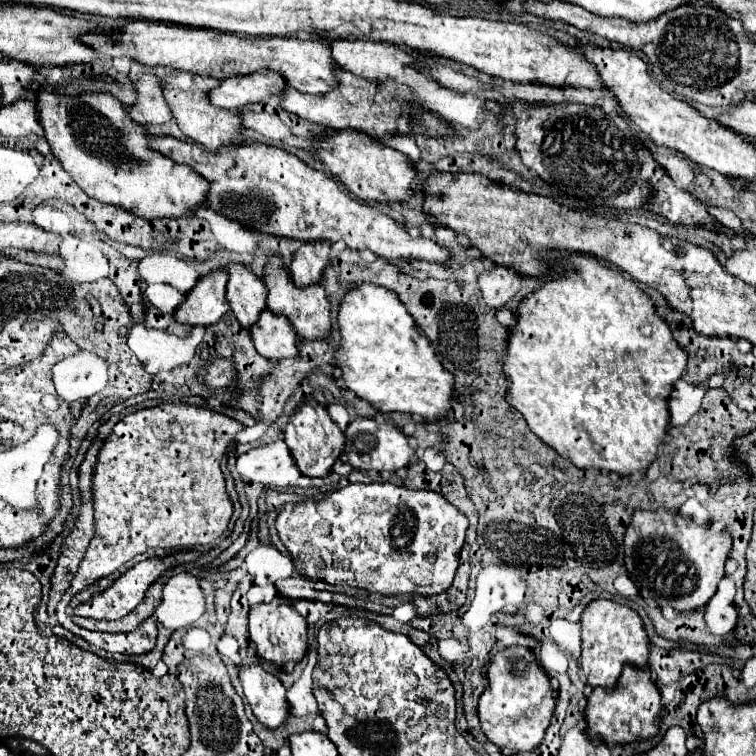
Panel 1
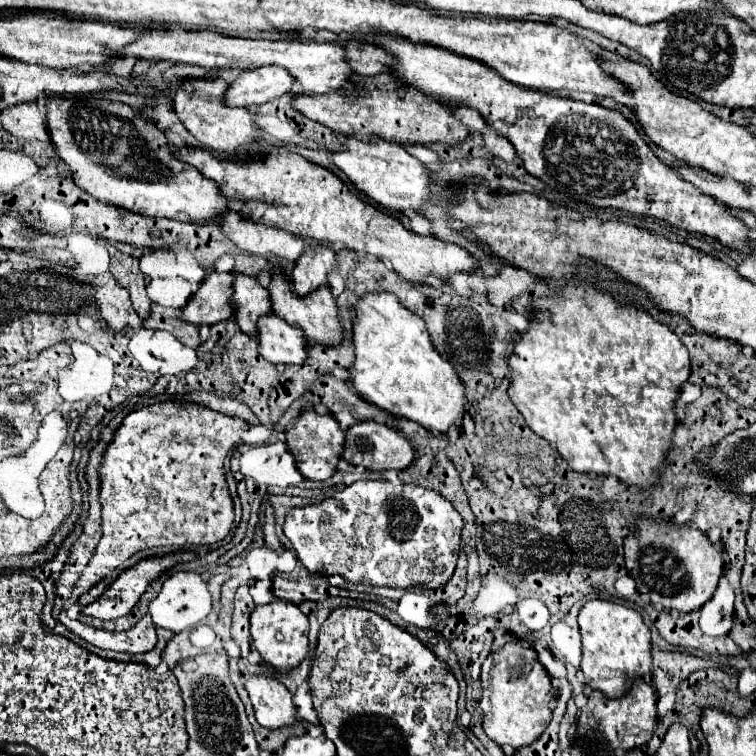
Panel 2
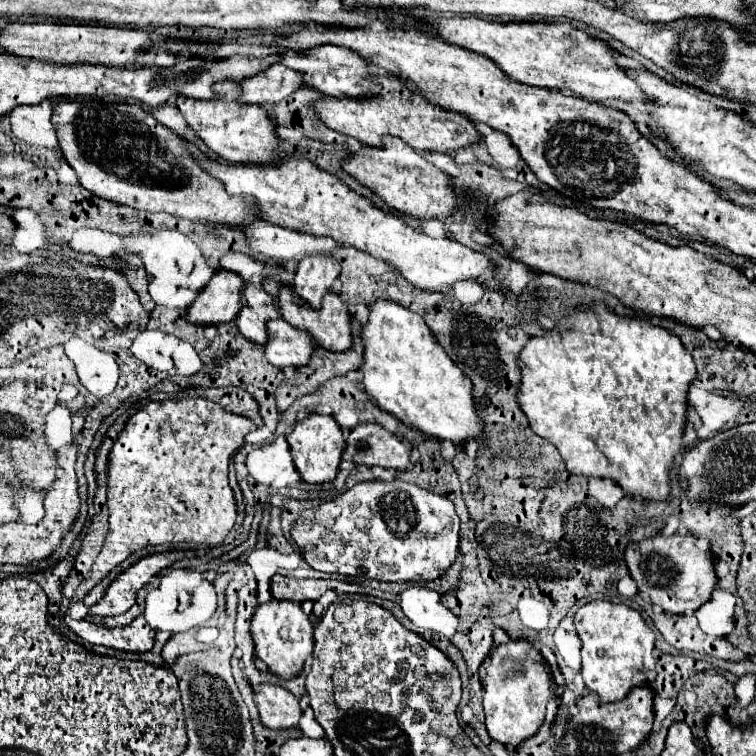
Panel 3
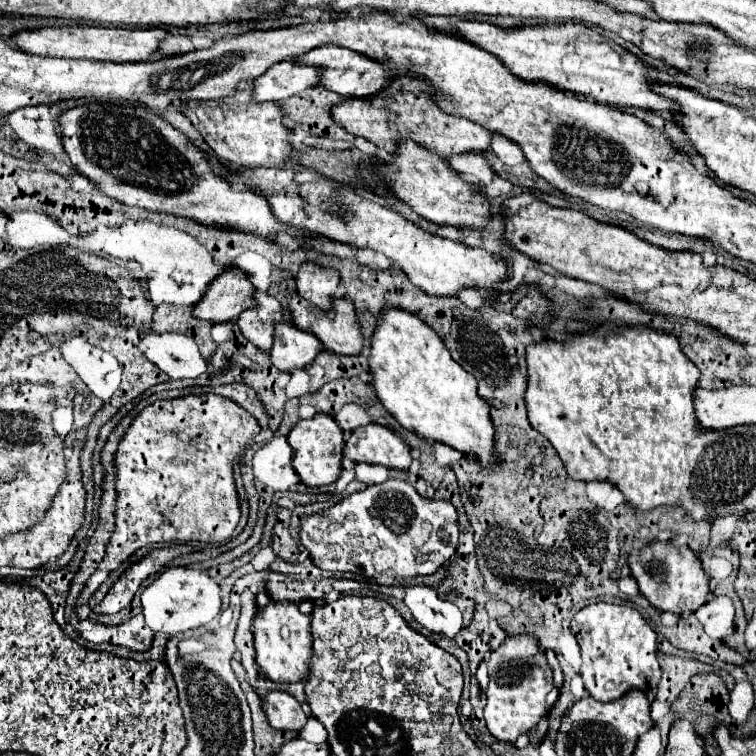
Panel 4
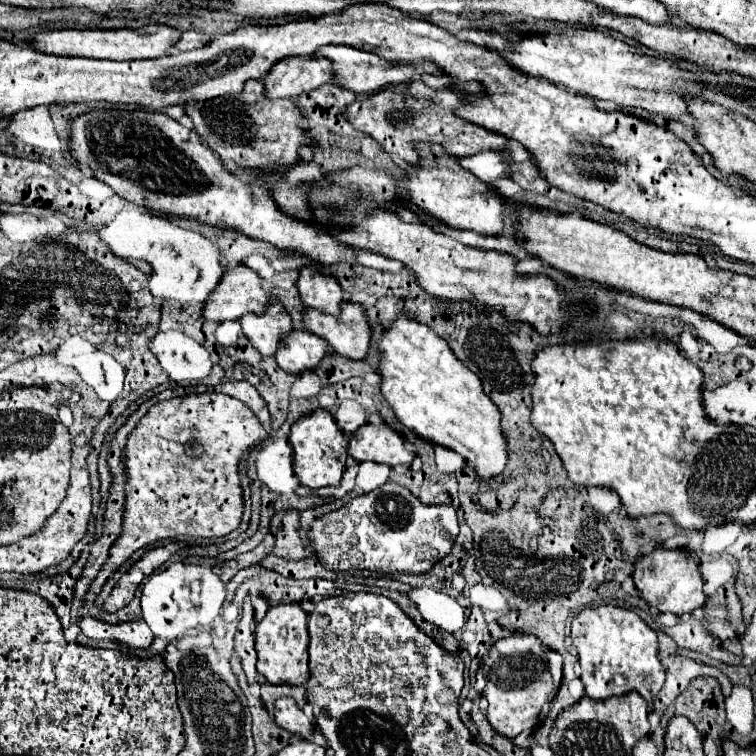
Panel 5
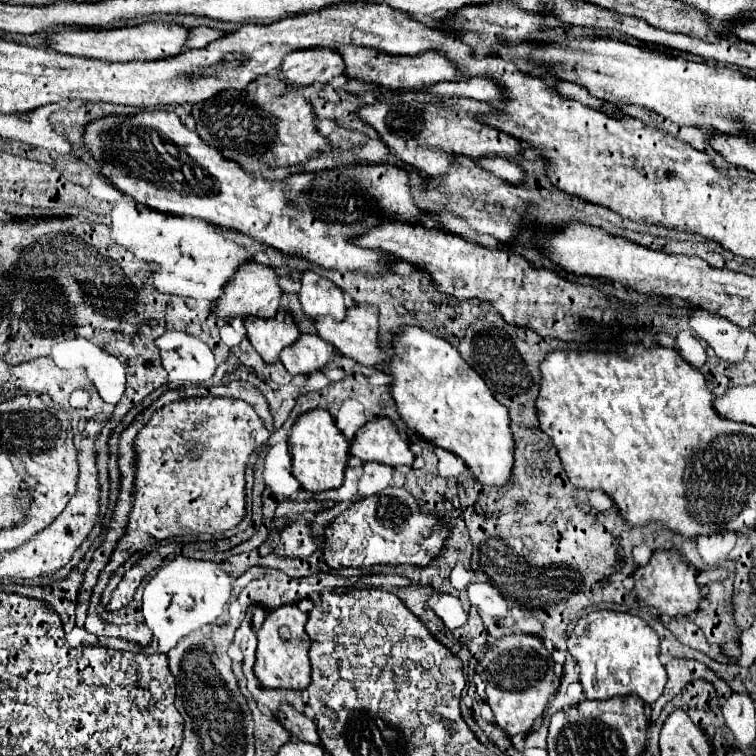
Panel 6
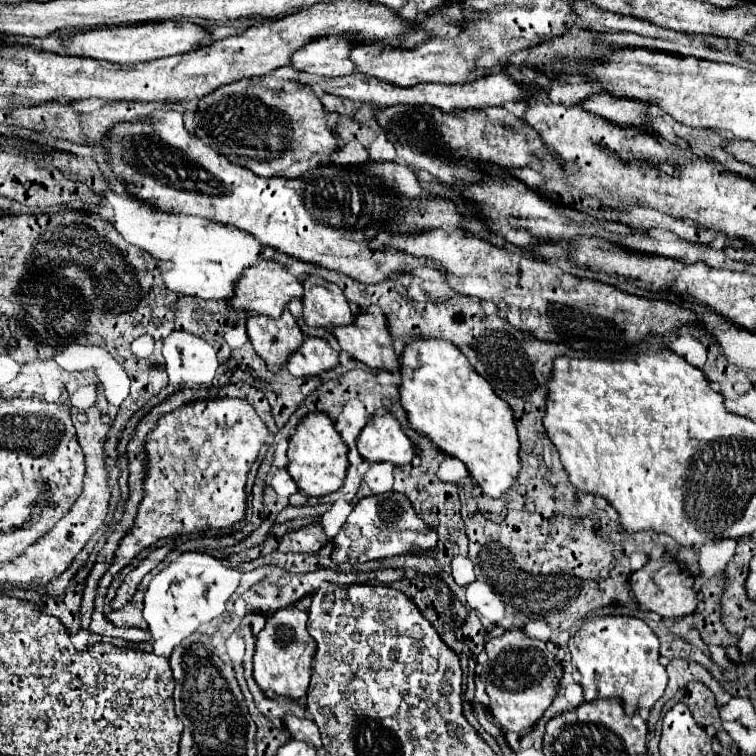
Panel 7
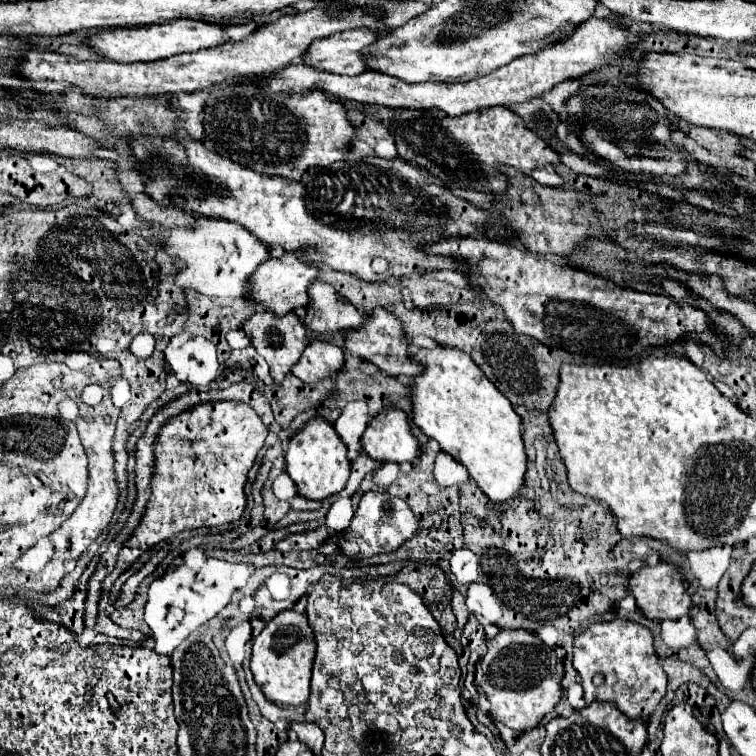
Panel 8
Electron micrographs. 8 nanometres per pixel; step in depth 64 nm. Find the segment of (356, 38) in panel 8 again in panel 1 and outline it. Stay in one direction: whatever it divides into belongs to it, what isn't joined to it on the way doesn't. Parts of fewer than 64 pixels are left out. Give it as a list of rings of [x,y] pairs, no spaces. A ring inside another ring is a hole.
[[[252,72],[244,76],[232,76],[220,82],[220,86],[208,92],[210,104],[226,110],[240,110],[248,104],[262,102],[272,94],[284,92],[286,84],[278,72]]]

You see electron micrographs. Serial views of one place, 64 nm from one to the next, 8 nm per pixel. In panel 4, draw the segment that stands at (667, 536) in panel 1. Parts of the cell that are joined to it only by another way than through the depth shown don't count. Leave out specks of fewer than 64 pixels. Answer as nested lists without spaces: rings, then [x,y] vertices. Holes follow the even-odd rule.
[[[652,542],[640,550],[632,550],[628,556],[628,566],[640,592],[654,608],[662,612],[692,614],[708,602],[710,578],[702,570],[702,560],[688,544],[676,546],[672,542]]]

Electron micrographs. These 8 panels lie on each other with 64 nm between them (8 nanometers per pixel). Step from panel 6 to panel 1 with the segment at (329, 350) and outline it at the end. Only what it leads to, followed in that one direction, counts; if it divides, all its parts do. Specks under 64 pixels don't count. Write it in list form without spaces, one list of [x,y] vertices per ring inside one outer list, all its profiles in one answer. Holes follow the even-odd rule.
[[[264,310],[256,324],[248,328],[250,338],[254,342],[254,348],[260,356],[276,362],[282,358],[296,358],[296,332],[292,332],[292,326],[284,316],[274,316],[272,312]]]

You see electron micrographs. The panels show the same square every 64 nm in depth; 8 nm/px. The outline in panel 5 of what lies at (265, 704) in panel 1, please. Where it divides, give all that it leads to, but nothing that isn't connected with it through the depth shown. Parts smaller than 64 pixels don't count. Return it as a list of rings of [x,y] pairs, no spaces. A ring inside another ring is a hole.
[[[278,698],[272,706],[272,716],[274,716],[274,722],[292,732],[292,734],[298,734],[300,738],[310,738],[312,734],[312,722],[306,718],[306,714],[298,708],[296,700],[294,698]]]

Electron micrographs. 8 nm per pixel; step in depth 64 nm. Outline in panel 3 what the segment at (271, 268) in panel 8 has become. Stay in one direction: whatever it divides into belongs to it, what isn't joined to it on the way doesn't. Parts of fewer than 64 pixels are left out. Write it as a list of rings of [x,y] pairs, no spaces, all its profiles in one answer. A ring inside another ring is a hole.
[[[226,270],[216,272],[210,278],[208,286],[204,286],[198,298],[190,304],[186,320],[202,326],[232,322],[240,308],[244,306],[244,300],[240,296],[242,286],[244,280],[238,274]]]

